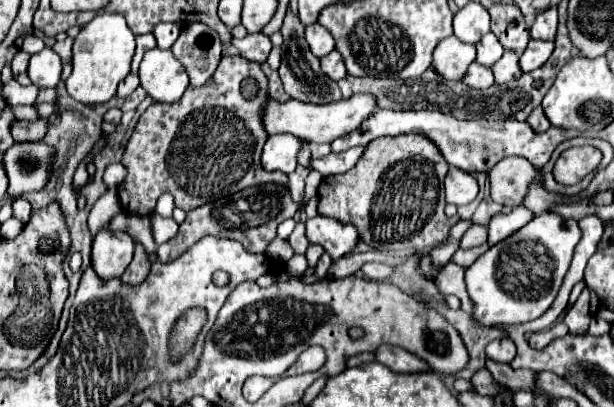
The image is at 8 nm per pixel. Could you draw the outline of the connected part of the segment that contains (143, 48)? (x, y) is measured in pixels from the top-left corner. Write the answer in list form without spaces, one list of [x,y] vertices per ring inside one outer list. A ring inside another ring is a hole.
[[[138,35],[136,37],[136,55],[134,55],[134,61],[132,61],[132,73],[136,75],[138,73],[138,65],[142,61],[142,55],[148,51],[148,49],[154,49],[156,47],[156,39],[154,35]]]

